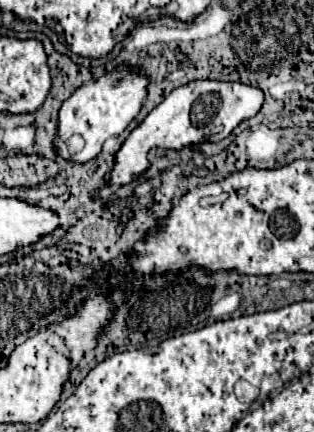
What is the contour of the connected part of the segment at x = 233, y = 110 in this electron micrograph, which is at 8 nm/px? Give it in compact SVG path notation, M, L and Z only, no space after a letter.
M197 80L187 86L175 88L159 106L155 106L147 118L131 130L123 146L117 150L113 168L107 174L107 186L105 190L99 190L93 198L103 200L103 192L111 194L125 186L135 182L139 176L143 176L149 168L149 152L153 148L165 148L165 150L181 150L199 142L221 142L225 140L243 120L253 118L263 104L263 92L253 86L245 86L239 82L215 82L215 80Z

